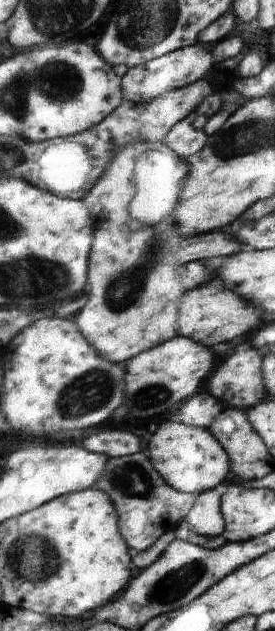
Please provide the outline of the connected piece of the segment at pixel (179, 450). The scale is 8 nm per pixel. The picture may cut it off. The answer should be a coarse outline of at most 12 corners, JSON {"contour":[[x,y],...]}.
{"contour":[[159,420],[147,456],[168,485],[198,495],[231,466],[210,429]]}

